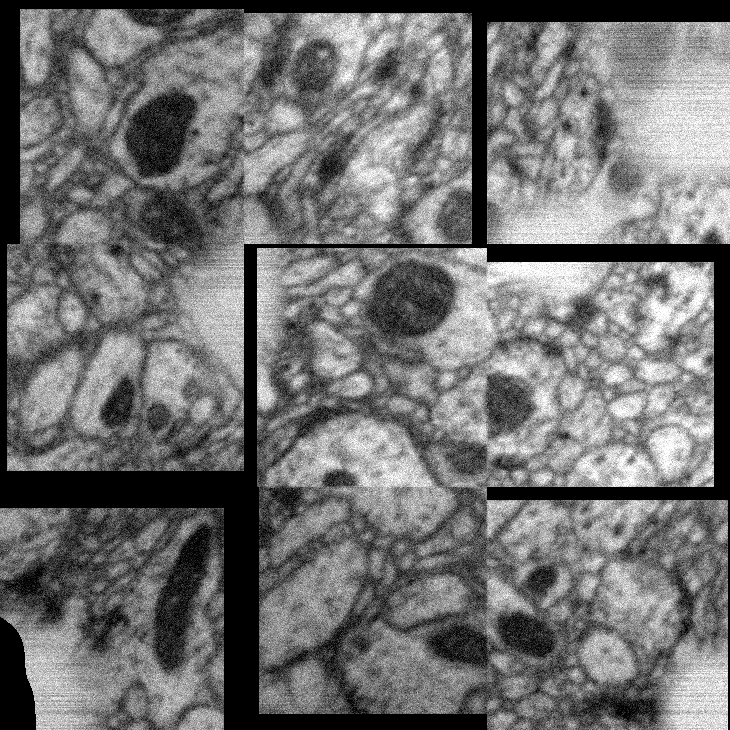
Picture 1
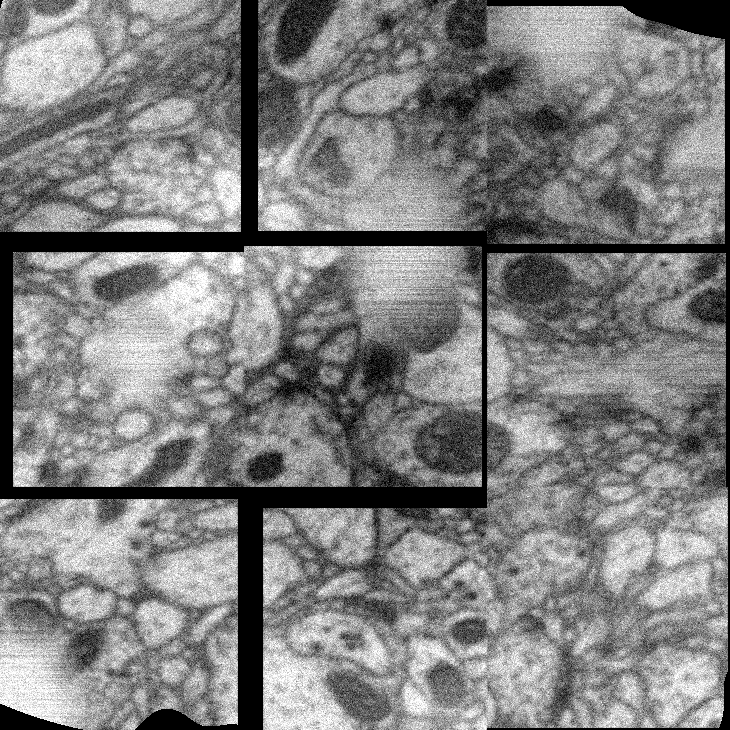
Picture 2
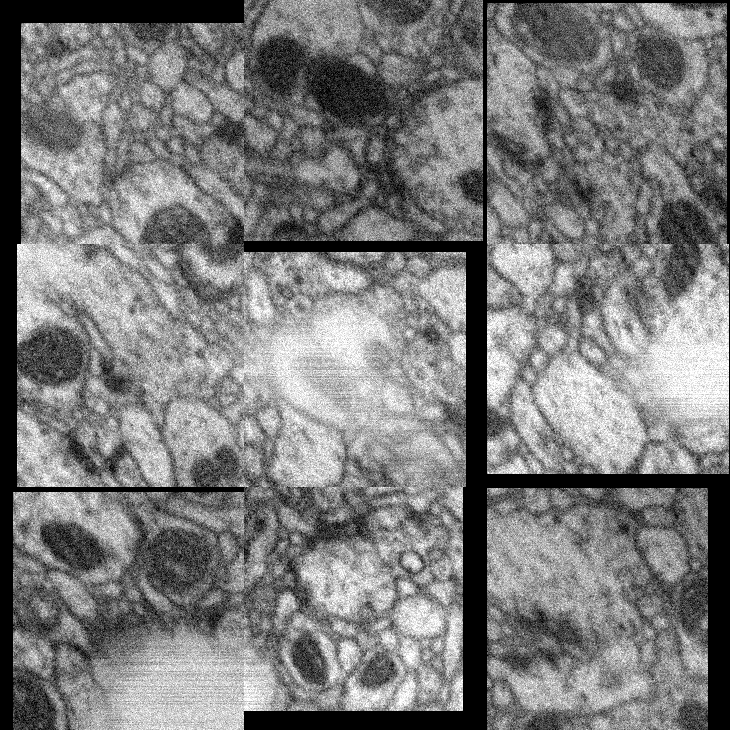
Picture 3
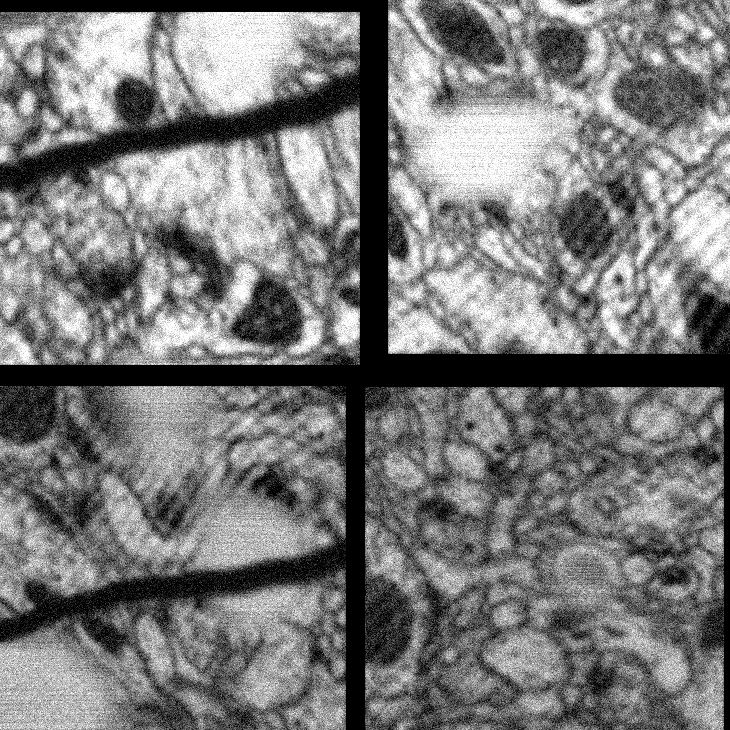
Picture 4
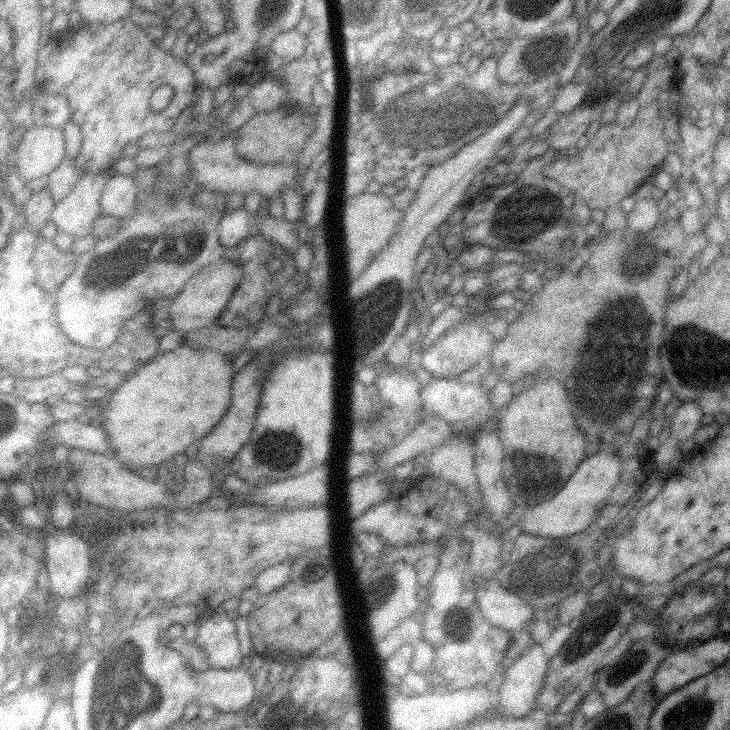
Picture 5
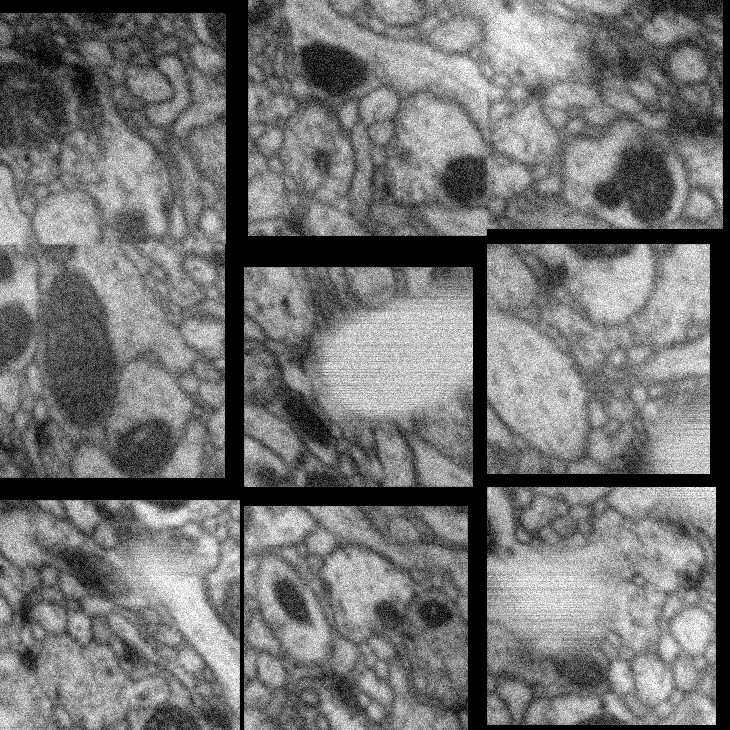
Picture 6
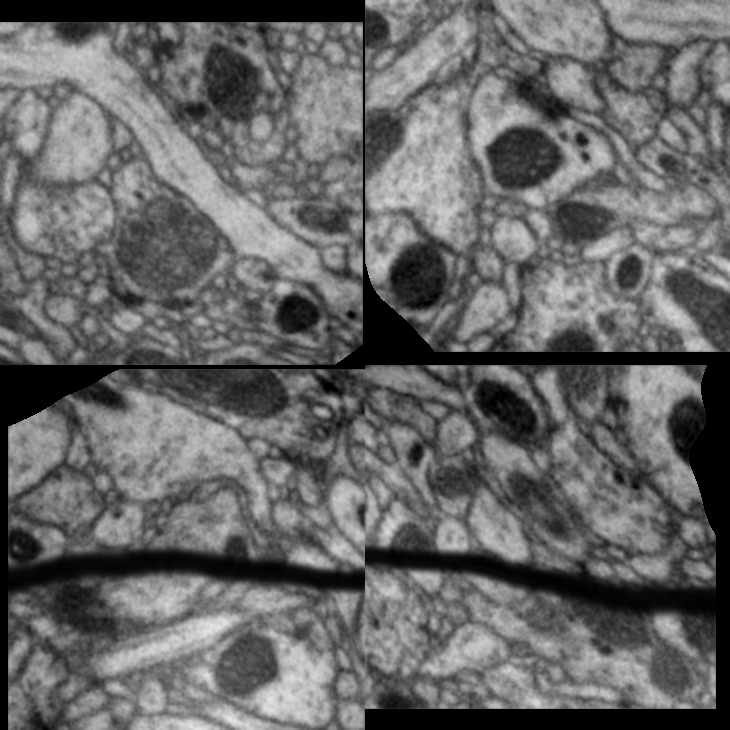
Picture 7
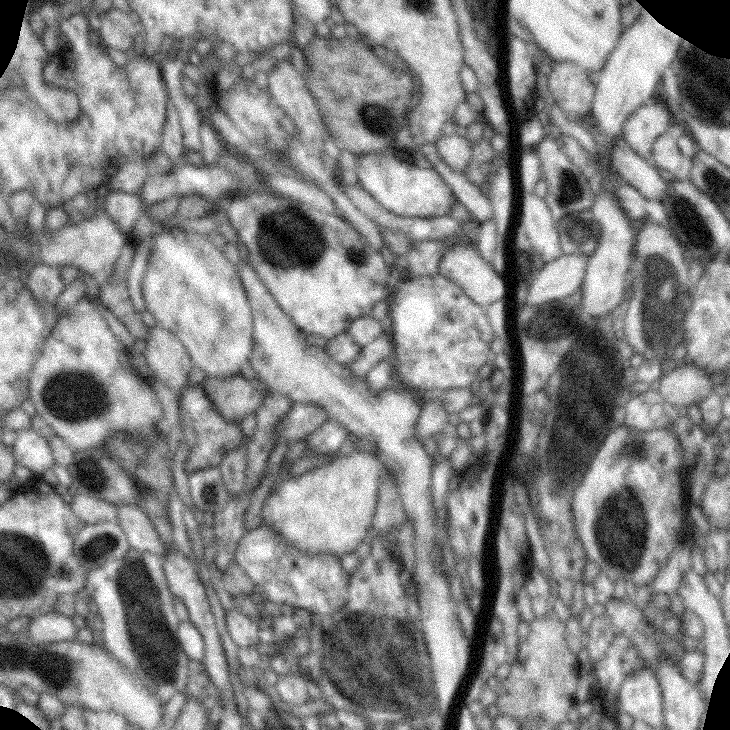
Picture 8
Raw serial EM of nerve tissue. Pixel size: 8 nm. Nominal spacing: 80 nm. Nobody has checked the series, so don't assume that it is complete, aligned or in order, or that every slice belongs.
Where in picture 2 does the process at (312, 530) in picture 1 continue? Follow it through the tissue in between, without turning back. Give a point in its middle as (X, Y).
(268, 523)

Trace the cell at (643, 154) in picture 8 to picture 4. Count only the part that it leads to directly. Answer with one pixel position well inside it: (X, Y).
(156, 650)

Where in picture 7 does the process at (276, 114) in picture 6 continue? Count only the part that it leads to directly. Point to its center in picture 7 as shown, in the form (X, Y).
(470, 645)

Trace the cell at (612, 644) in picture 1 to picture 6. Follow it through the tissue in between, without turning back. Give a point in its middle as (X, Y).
(693, 629)

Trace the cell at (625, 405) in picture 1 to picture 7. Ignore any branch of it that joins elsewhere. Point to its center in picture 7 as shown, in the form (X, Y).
(68, 310)

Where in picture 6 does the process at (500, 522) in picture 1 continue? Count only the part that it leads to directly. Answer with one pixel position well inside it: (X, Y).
(503, 276)

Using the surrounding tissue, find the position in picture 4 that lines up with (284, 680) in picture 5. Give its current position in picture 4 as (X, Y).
(96, 322)

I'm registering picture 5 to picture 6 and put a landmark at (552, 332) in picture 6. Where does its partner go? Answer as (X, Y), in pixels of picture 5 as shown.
(150, 353)

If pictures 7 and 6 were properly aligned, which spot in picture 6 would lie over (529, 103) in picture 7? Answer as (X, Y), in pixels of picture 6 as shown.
(572, 277)

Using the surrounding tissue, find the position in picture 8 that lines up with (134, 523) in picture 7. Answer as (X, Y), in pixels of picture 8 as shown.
(319, 6)

